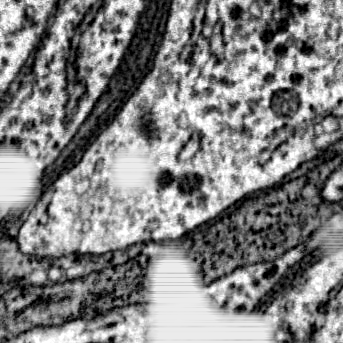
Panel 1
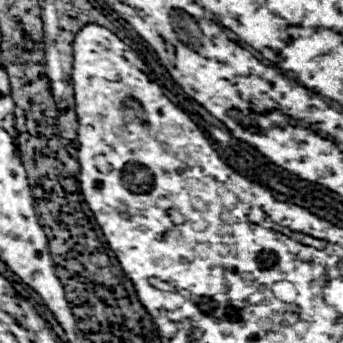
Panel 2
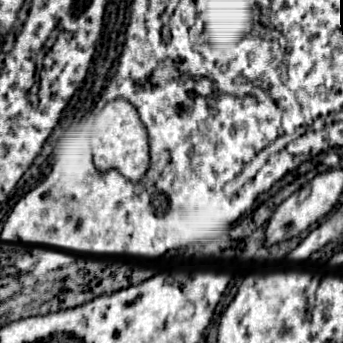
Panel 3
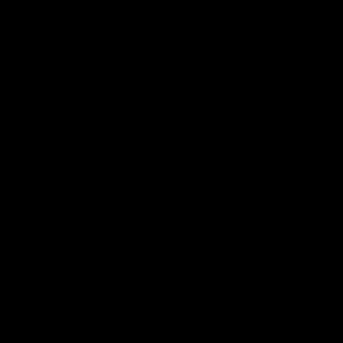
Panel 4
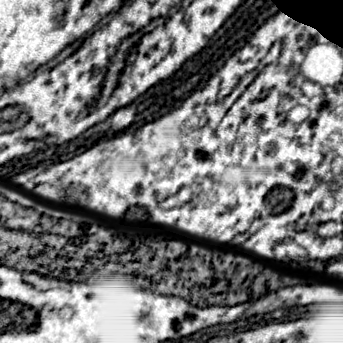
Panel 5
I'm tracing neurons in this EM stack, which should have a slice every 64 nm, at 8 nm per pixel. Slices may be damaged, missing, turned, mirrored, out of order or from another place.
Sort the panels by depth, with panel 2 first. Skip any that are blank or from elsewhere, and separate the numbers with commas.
2, 5, 1, 3

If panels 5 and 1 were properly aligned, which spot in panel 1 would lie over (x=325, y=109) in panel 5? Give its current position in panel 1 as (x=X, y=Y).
(x=287, y=6)

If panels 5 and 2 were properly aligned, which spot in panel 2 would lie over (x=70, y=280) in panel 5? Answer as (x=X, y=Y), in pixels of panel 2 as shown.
(x=19, y=147)

